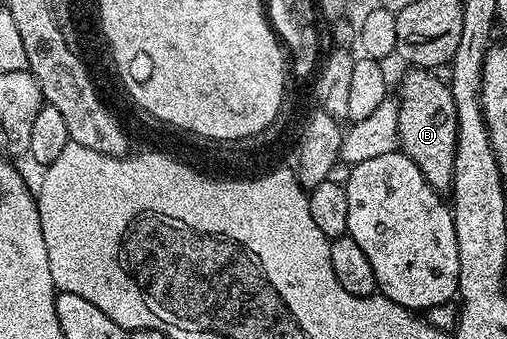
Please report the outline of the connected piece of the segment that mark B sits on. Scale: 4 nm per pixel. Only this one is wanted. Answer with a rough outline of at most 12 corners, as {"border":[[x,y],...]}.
{"border":[[407,70],[402,153],[440,194],[453,187],[458,118],[448,83]]}

